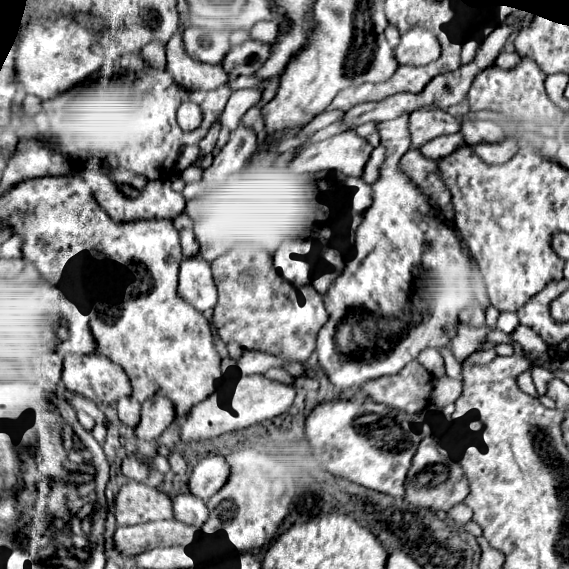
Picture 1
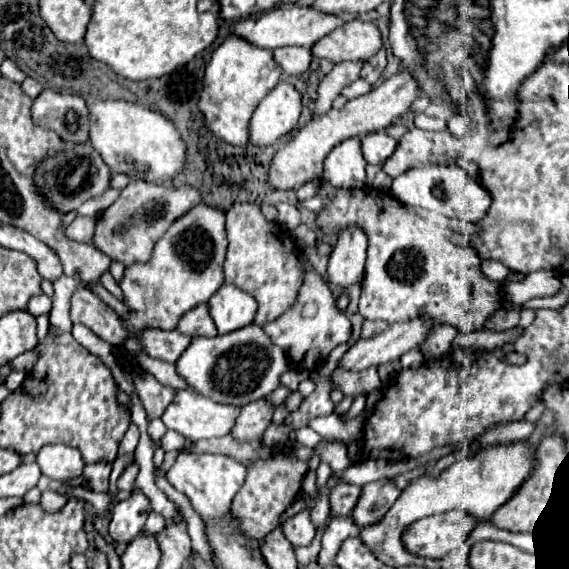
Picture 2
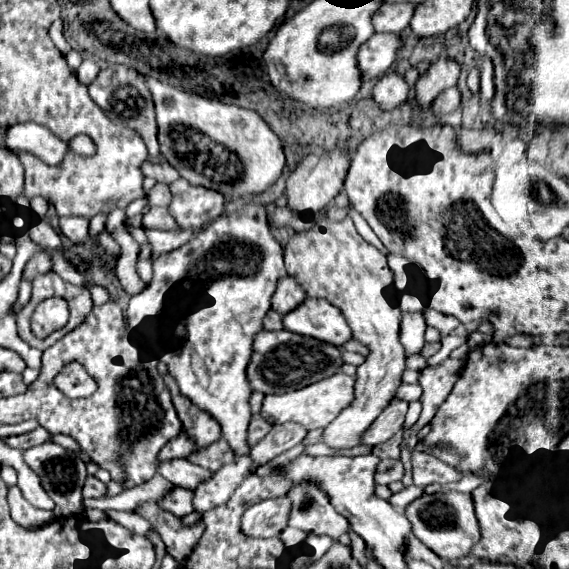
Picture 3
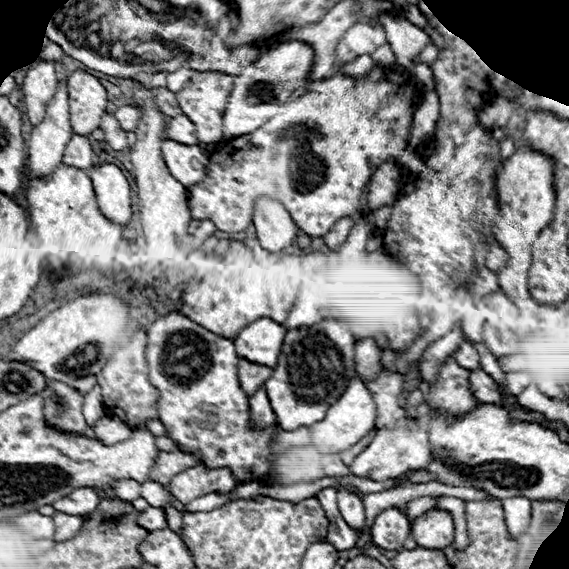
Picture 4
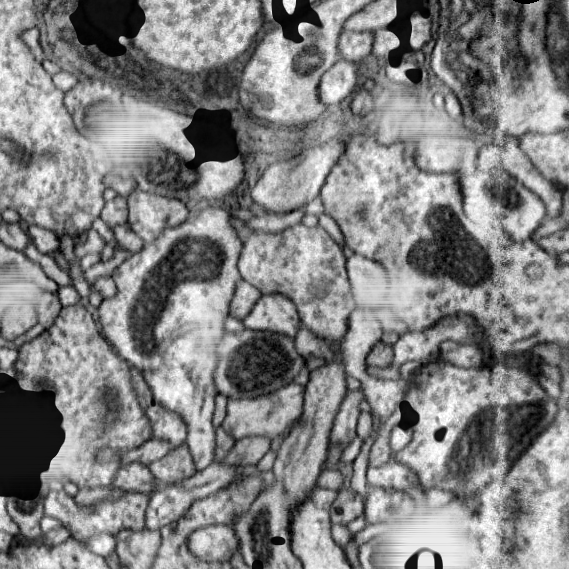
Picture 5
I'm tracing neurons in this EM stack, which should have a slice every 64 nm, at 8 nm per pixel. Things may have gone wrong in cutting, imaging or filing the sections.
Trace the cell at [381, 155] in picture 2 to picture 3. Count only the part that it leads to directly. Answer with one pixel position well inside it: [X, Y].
[449, 101]

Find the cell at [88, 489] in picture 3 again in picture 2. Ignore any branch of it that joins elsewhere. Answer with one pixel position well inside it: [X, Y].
[28, 551]

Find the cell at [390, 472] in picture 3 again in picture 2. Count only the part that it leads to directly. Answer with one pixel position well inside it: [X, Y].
[341, 498]

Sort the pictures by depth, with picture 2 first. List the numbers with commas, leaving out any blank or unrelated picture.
2, 4, 1, 5, 3

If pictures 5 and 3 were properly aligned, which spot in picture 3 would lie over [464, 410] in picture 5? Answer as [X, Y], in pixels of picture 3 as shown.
[517, 384]

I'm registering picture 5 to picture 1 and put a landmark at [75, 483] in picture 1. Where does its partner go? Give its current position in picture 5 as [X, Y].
[464, 37]

